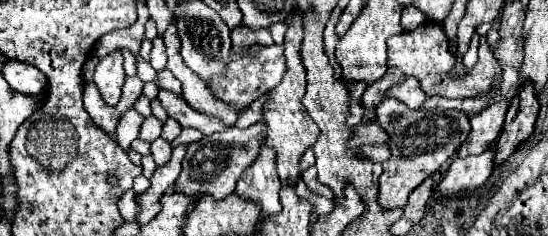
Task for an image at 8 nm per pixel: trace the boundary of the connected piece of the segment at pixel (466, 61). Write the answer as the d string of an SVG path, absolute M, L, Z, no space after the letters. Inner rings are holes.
M477 32L473 34L468 51L462 55L462 61L466 68L472 68L478 61L479 37L480 35Z

